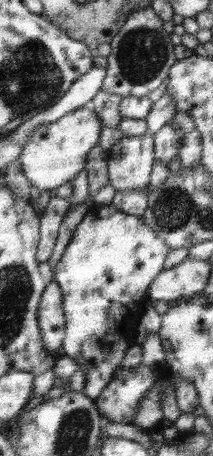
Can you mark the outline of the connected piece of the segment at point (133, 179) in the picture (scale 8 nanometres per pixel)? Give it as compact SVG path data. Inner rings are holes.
M154 135L124 136L107 156L107 176L115 190L147 188L155 161Z

